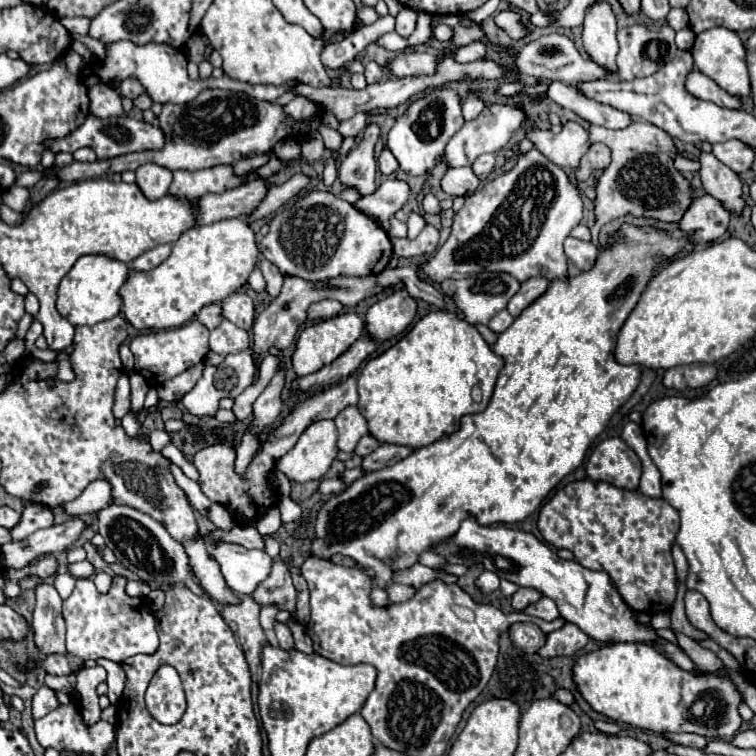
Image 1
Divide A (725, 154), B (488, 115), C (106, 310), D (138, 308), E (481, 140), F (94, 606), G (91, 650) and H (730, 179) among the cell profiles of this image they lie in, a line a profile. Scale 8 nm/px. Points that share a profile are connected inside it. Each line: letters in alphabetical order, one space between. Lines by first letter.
A
B E
C
D
F G
H

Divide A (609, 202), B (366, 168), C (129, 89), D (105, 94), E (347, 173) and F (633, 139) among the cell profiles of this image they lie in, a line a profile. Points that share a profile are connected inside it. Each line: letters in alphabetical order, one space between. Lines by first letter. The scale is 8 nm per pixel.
A F
B E
C
D

